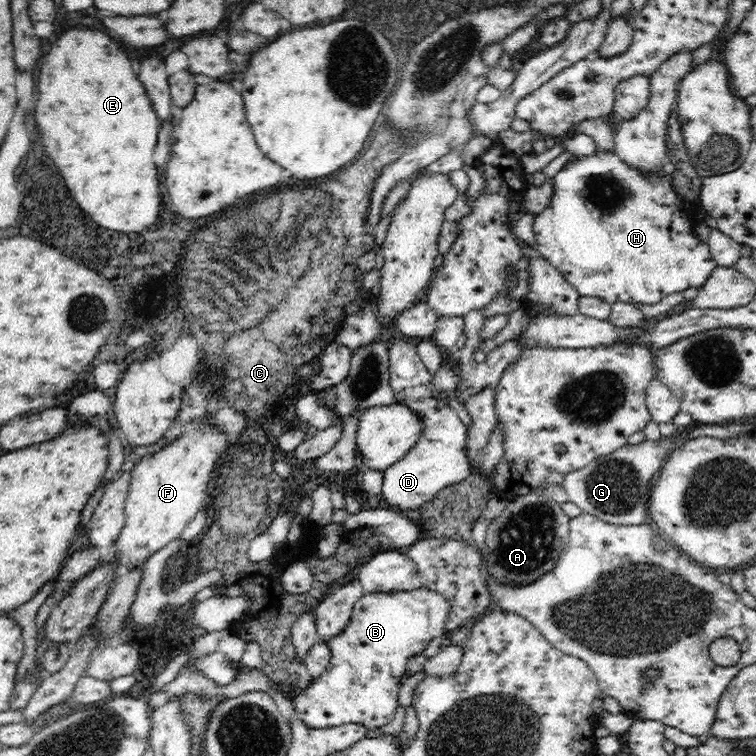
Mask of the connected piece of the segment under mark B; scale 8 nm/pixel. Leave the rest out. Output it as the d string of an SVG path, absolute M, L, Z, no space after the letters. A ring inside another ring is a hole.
M423 587L411 592L394 591L365 595L354 606L350 623L344 631L324 642L331 652L329 667L315 677L312 686L306 688L304 693L291 696L298 718L304 721L304 725L314 728L352 723L361 724L373 731L388 726L399 706L398 690L408 674L408 660L422 654L434 638L446 635L448 611L448 602L442 595Z

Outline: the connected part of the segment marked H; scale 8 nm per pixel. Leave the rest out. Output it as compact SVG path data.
M614 149L610 152L598 151L594 156L574 155L572 160L568 161L552 178L551 178L552 196L546 208L538 213L534 218L534 240L538 250L538 255L544 257L548 262L552 263L556 268L560 269L562 275L568 279L568 283L572 284L576 291L580 292L582 297L598 297L611 305L614 303L630 303L630 304L656 304L662 298L676 292L684 292L688 288L700 290L712 272L718 268L718 263L712 257L708 243L696 237L694 233L696 227L696 218L698 208L692 205L678 193L672 183L672 175L666 173L663 167L657 170L657 173L640 172L632 165L626 163L622 158L614 153Z

